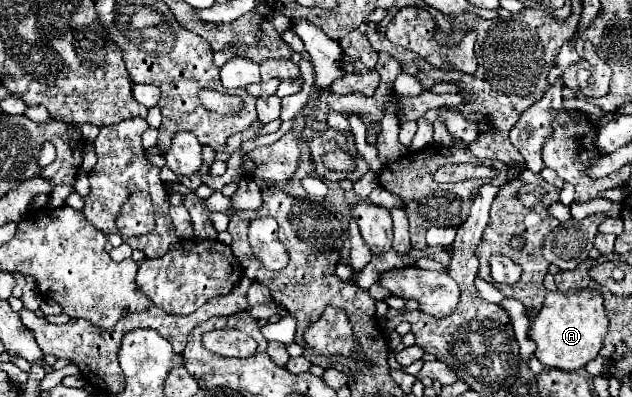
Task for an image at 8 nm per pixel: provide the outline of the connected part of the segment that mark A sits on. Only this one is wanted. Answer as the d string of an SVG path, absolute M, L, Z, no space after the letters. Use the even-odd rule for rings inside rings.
M581 289L579 293L555 291L547 293L541 313L529 327L529 337L536 343L535 357L543 365L561 371L577 371L597 357L603 337L607 335L607 327L603 295L597 289Z

